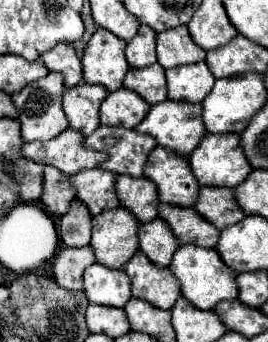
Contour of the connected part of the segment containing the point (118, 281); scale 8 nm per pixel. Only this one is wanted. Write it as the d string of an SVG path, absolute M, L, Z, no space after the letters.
M94 263L84 271L84 293L90 303L106 307L124 307L132 297L124 271L106 269L100 263Z

